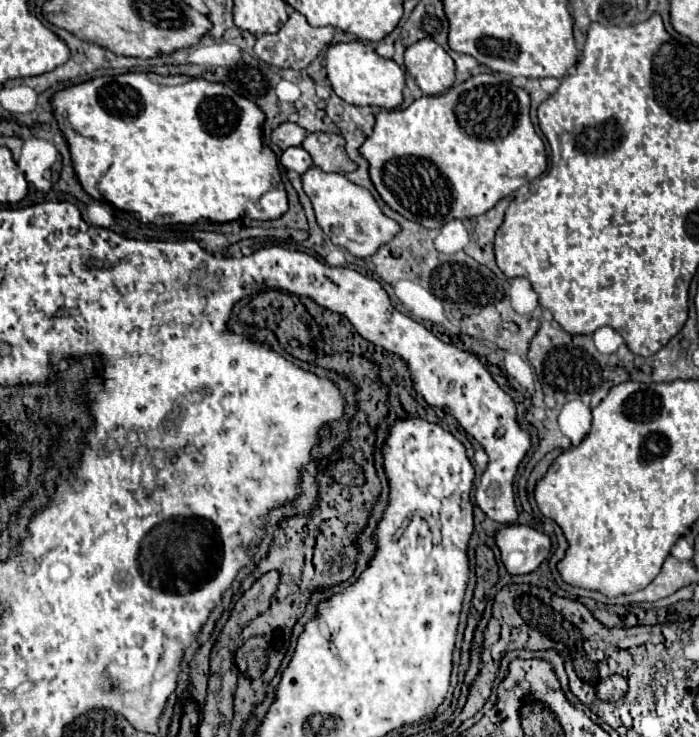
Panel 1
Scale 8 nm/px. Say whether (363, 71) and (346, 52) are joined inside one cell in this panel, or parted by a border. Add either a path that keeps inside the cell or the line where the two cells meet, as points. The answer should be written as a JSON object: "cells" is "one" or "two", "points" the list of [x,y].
{"cells":"one","points":[[353,61]]}

